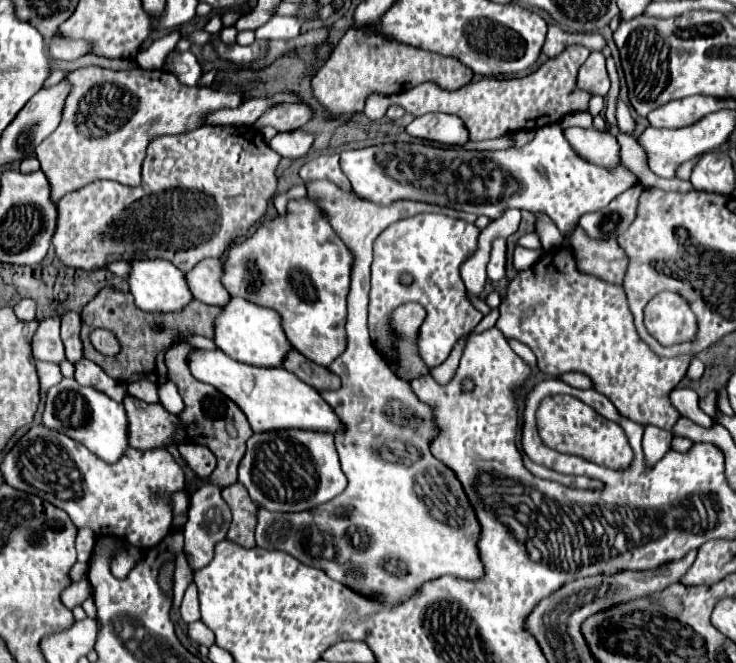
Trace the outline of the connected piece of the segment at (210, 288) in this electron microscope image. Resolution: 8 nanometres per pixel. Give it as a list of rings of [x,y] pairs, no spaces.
[[[205,259],[197,263],[187,273],[187,283],[193,291],[193,297],[207,303],[223,307],[229,303],[231,293],[221,285],[221,273],[223,273],[223,261],[221,259]]]

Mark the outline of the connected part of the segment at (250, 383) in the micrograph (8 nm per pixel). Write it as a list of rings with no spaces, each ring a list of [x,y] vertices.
[[[197,349],[197,353],[189,355],[189,367],[193,377],[213,385],[229,399],[233,399],[249,419],[249,425],[255,433],[277,429],[313,429],[333,435],[343,433],[343,423],[333,411],[333,407],[319,395],[317,389],[305,385],[305,381],[293,377],[293,373],[289,373],[287,369],[261,369],[237,363],[219,349],[217,351]]]

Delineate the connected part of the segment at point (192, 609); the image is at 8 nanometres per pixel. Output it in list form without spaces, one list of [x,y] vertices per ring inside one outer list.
[[[191,583],[185,591],[185,597],[183,597],[183,603],[181,603],[181,617],[185,623],[193,623],[193,621],[199,621],[201,619],[201,613],[199,613],[199,597],[197,597],[197,585]]]

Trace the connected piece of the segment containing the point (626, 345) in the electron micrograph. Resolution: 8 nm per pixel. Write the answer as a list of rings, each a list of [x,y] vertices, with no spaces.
[[[553,249],[551,253],[545,253],[545,257],[541,257],[541,261],[535,267],[521,271],[509,283],[507,297],[501,301],[499,311],[501,311],[501,315],[499,315],[499,321],[495,327],[505,337],[513,337],[513,339],[519,339],[525,345],[529,345],[533,349],[533,353],[537,355],[539,371],[553,375],[553,377],[561,377],[563,373],[569,373],[569,371],[585,373],[587,377],[593,379],[595,389],[599,393],[605,393],[615,403],[619,413],[623,413],[625,417],[629,417],[637,423],[651,423],[661,429],[671,429],[675,425],[675,421],[679,419],[677,409],[669,403],[669,391],[685,377],[691,357],[685,355],[685,357],[665,359],[665,357],[655,355],[639,339],[639,335],[635,331],[633,315],[629,311],[623,287],[611,285],[607,281],[601,281],[597,277],[577,271],[573,267],[573,253]]]

